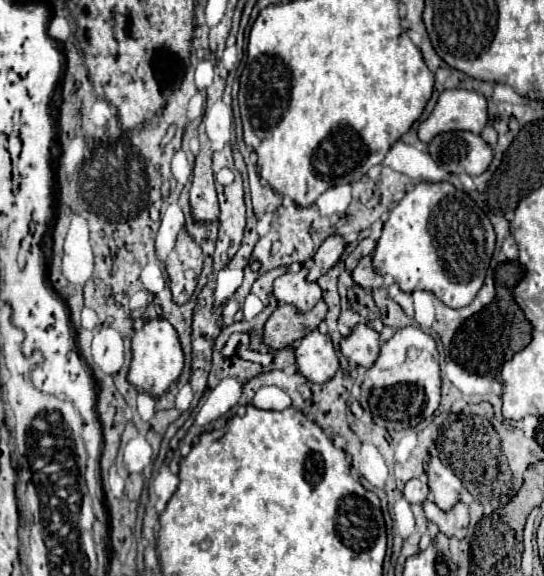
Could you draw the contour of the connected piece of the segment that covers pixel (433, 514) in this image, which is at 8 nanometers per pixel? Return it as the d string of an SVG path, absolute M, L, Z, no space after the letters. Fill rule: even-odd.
M429 500L423 502L423 508L425 508L427 520L437 524L441 534L455 536L459 540L465 538L465 532L467 532L467 526L469 526L469 510L463 502L457 502L453 506L453 510L449 510L449 512L443 512L439 506L435 506Z

